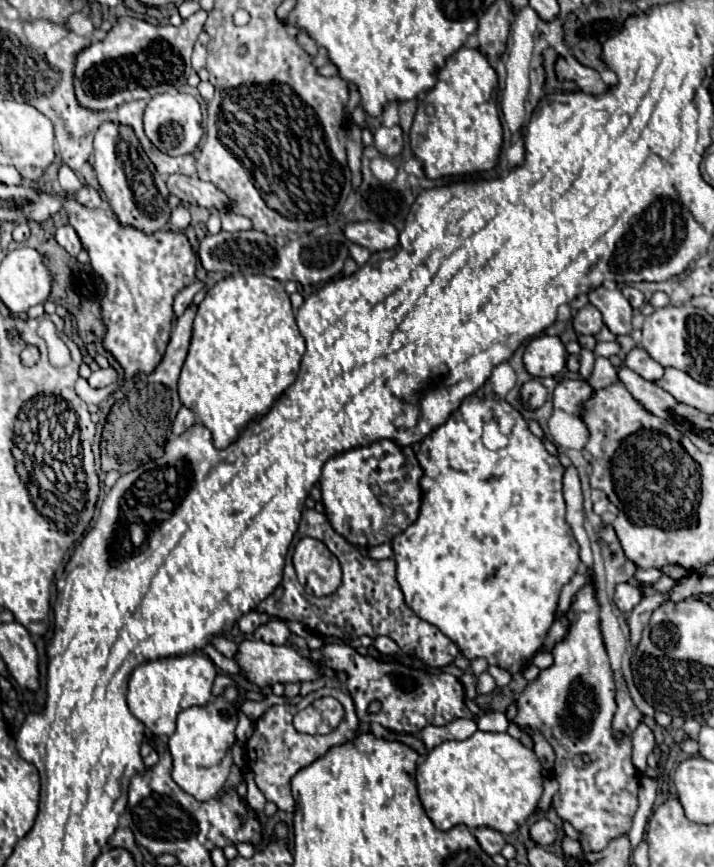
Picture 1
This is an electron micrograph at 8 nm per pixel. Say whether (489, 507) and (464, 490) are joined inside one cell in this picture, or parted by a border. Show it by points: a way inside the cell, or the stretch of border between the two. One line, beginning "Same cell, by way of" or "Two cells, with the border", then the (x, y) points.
Same cell, by way of (493, 503)

